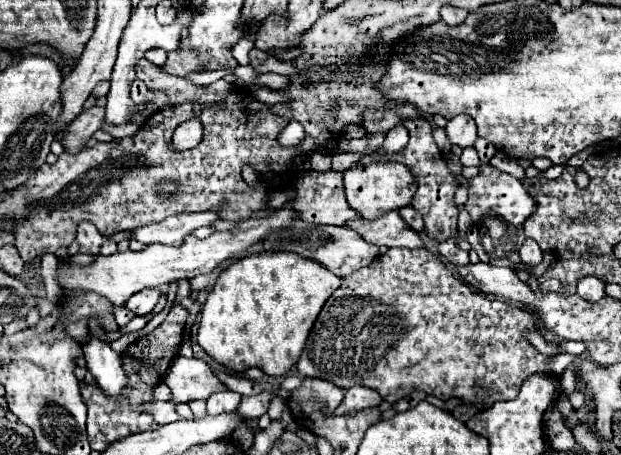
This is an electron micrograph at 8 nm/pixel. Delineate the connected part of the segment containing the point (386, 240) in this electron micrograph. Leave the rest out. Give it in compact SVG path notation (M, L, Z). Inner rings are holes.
M390 211L390 215L382 215L382 219L366 221L366 219L354 219L346 223L352 231L356 231L364 241L378 245L378 247L406 247L406 249L418 249L422 247L422 237L416 231L410 231L406 227L404 219L400 219L398 211Z

